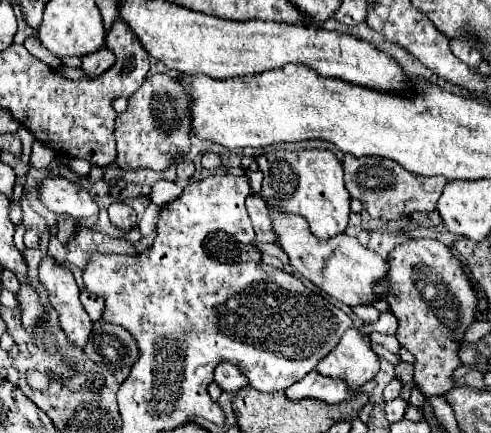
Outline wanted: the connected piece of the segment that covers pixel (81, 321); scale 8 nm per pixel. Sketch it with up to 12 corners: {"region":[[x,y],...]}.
{"region":[[44,255],[40,281],[72,343],[84,347],[92,321],[66,265]]}

